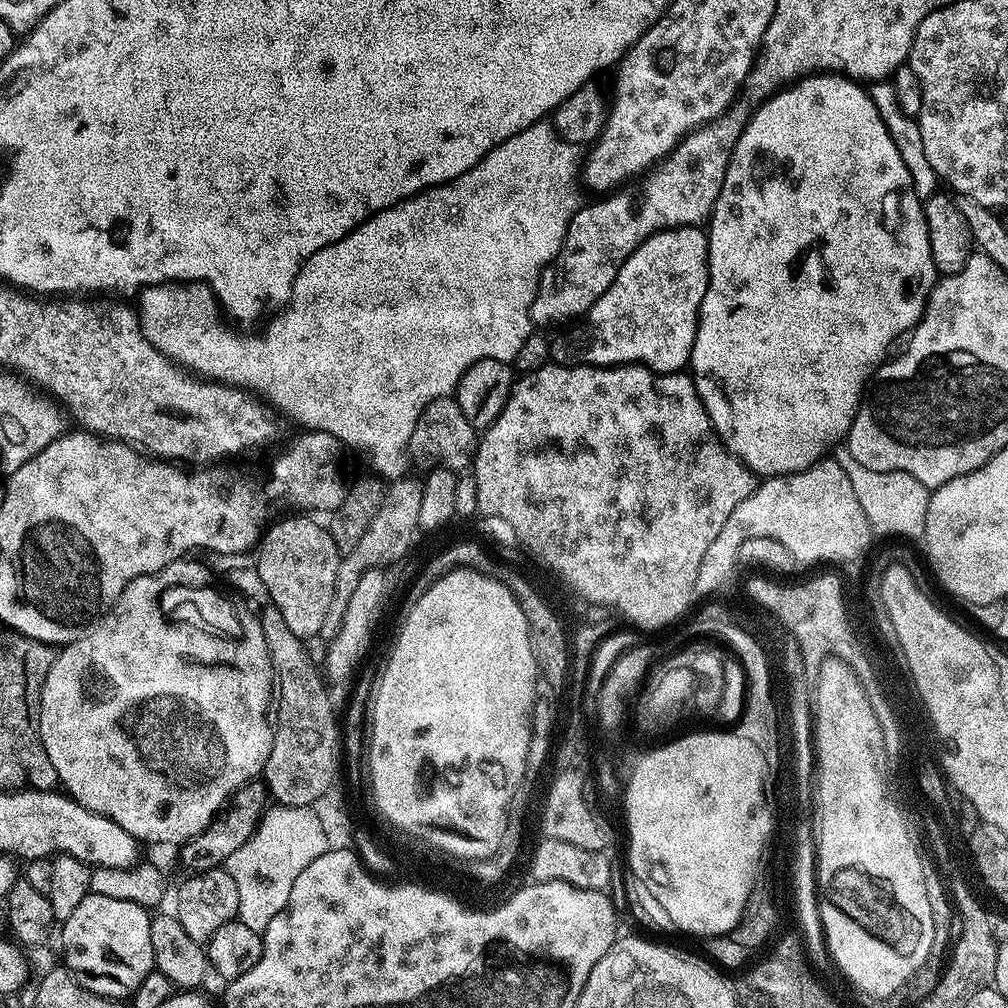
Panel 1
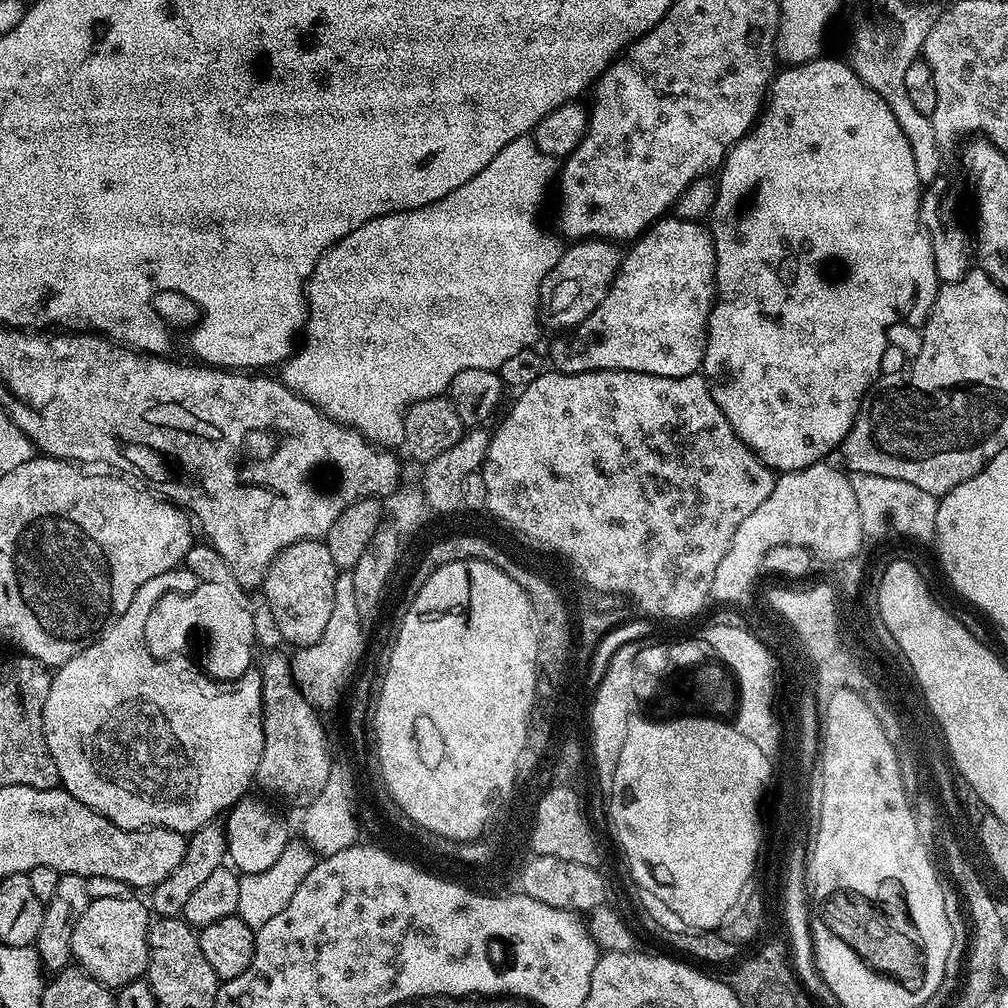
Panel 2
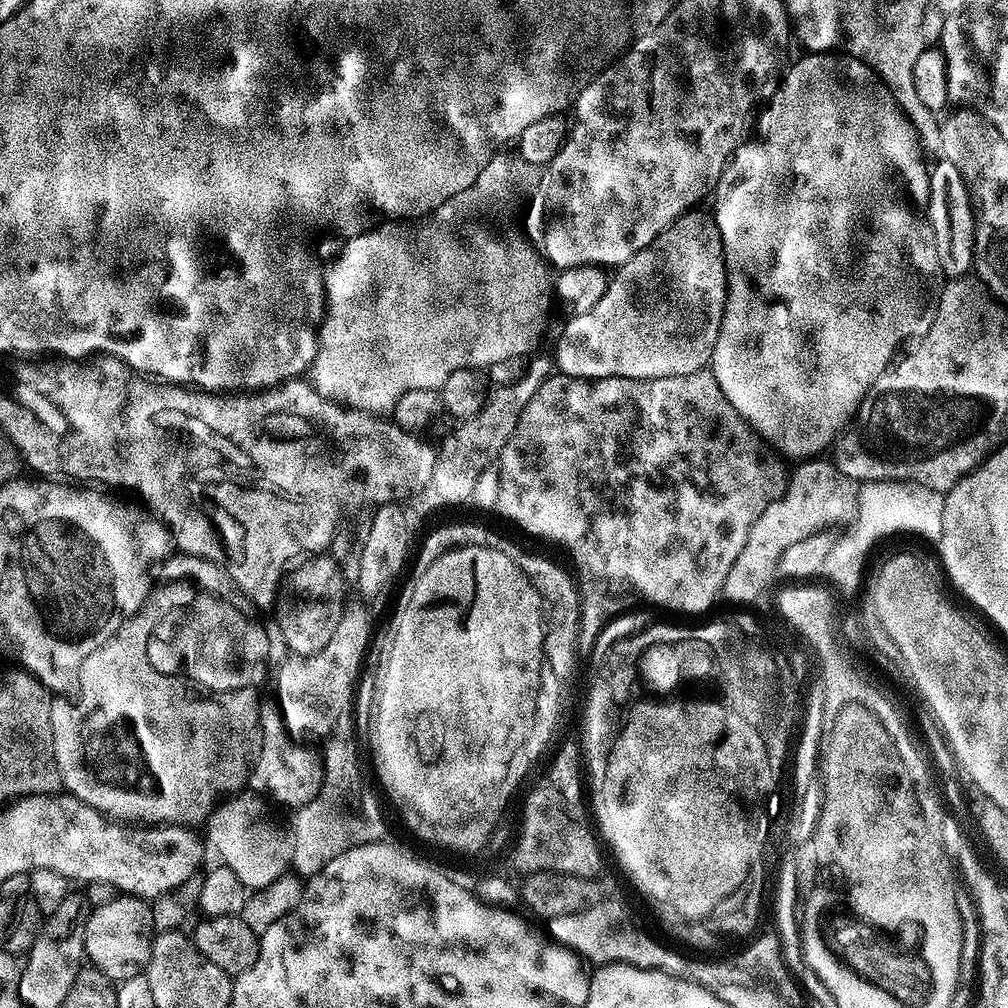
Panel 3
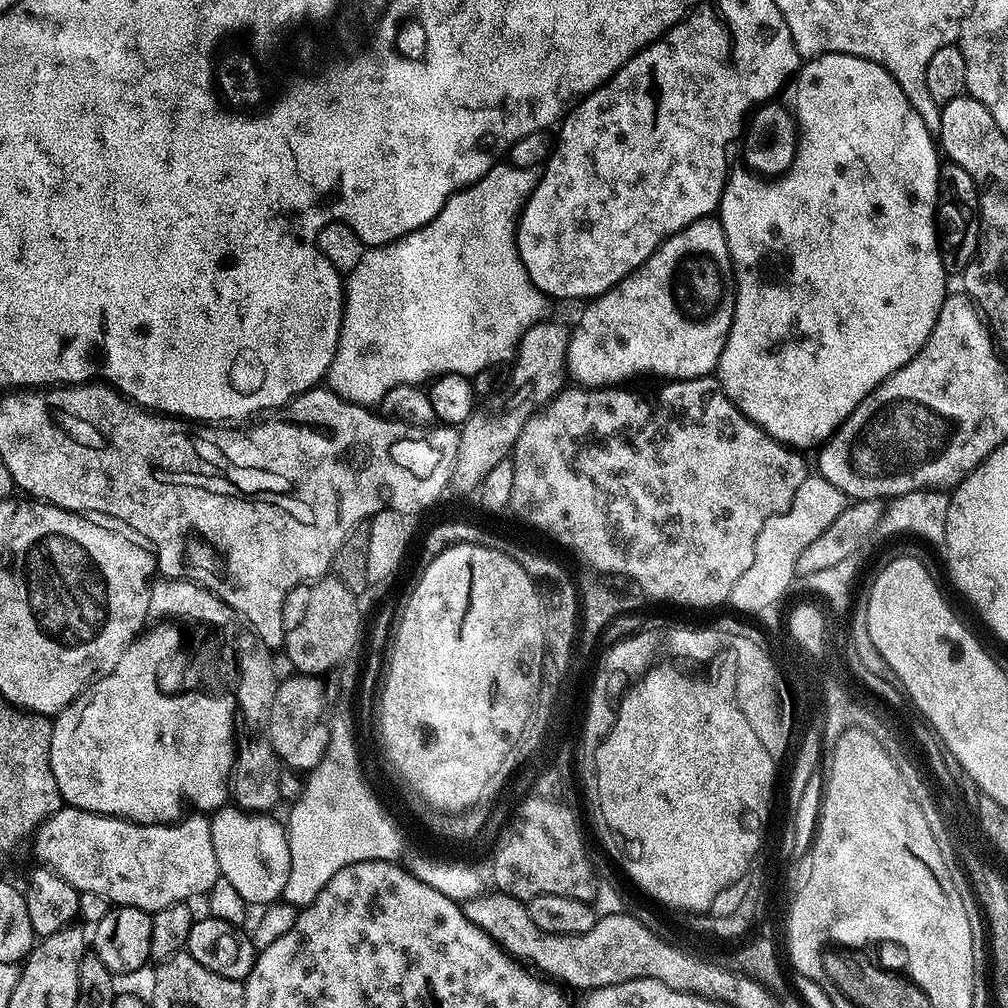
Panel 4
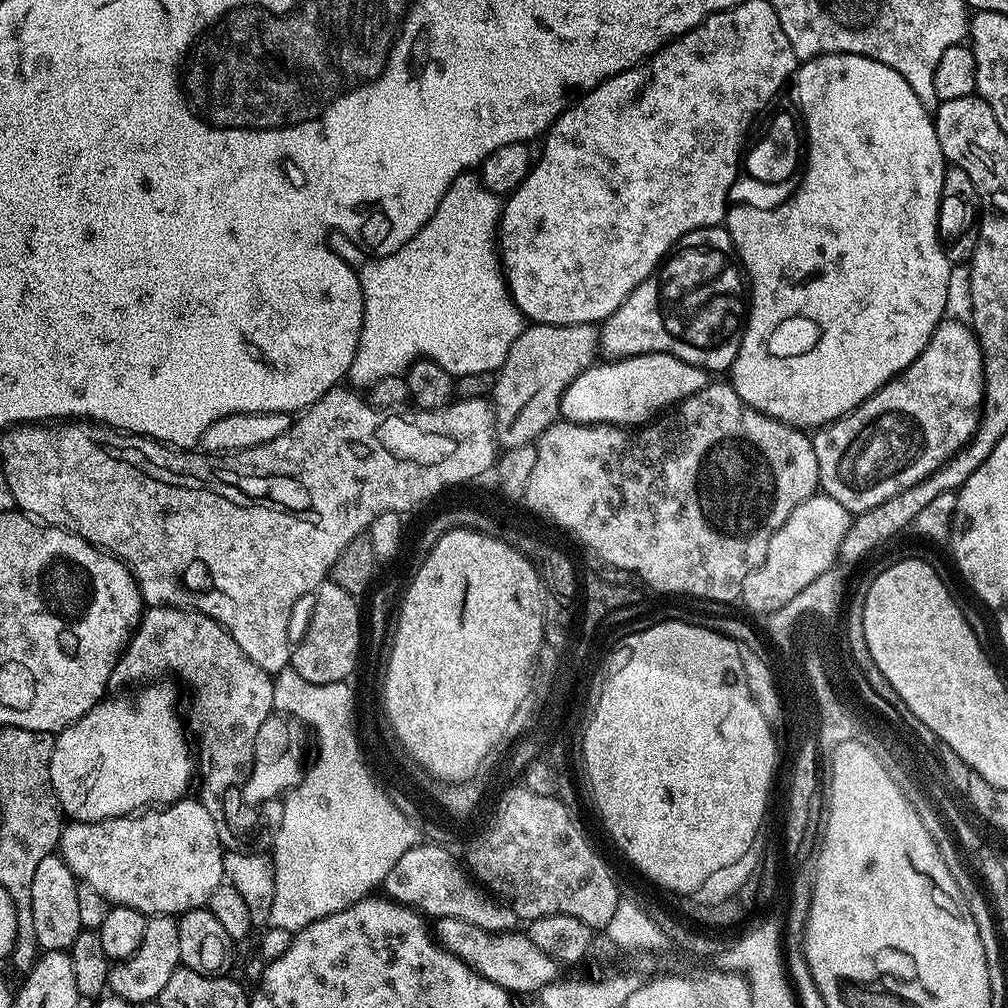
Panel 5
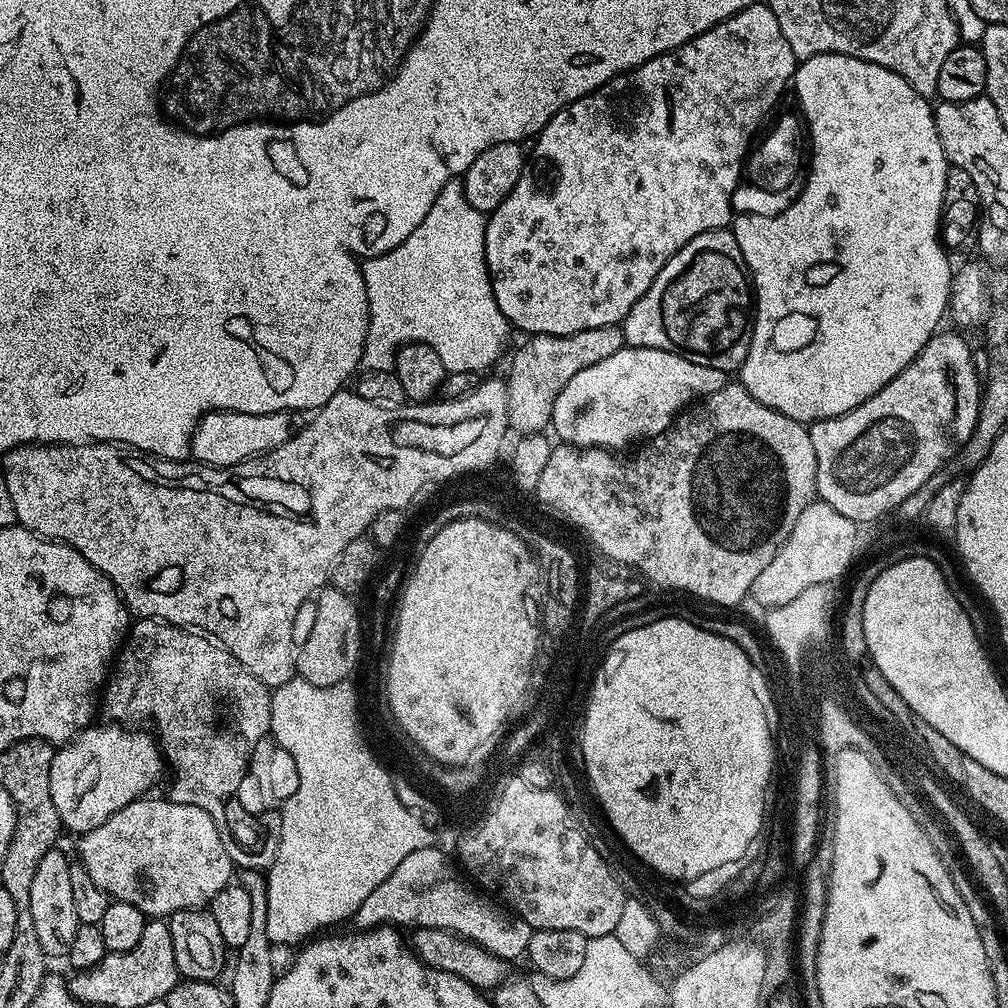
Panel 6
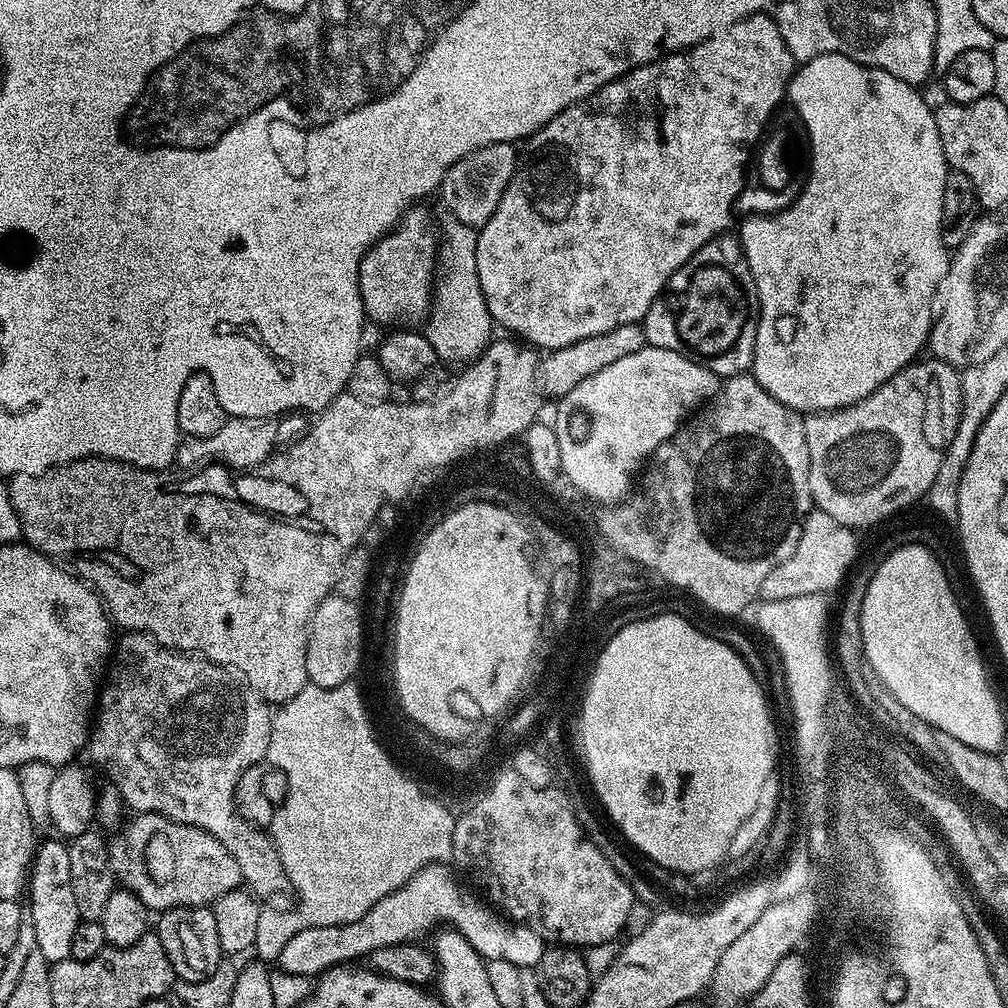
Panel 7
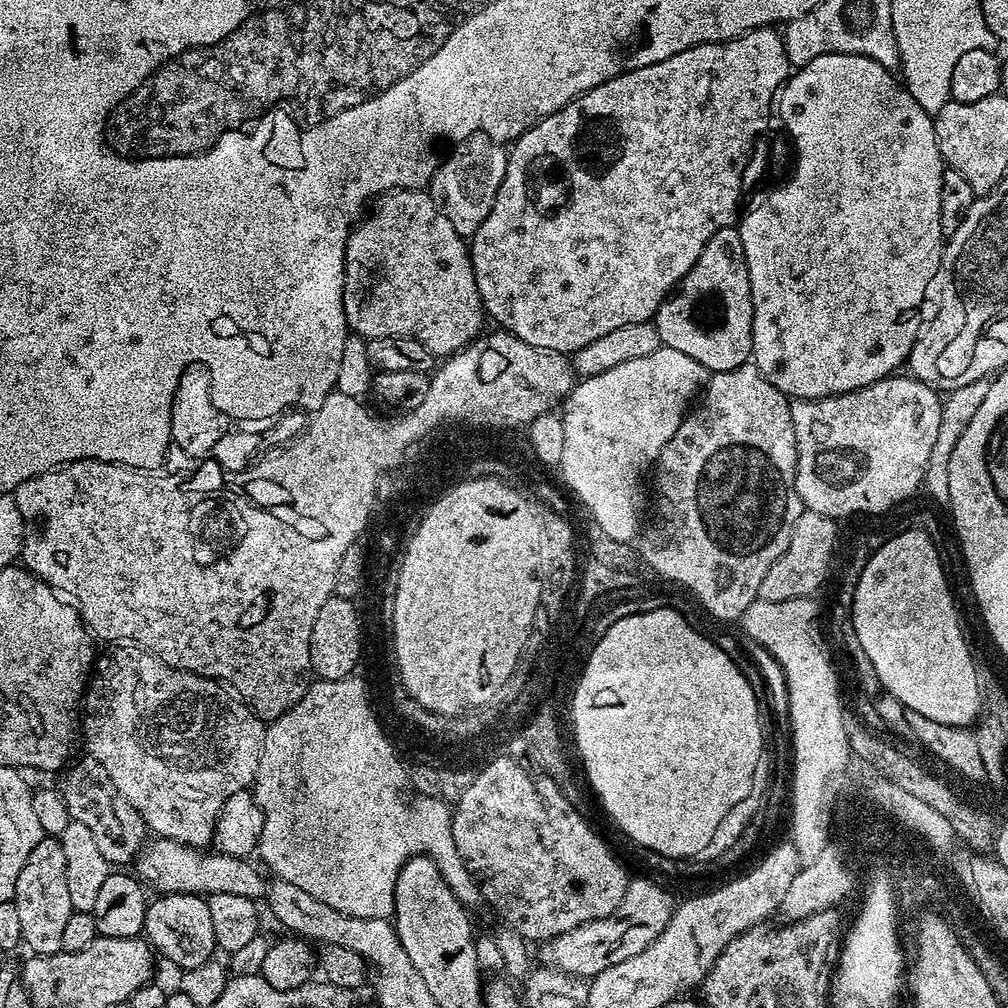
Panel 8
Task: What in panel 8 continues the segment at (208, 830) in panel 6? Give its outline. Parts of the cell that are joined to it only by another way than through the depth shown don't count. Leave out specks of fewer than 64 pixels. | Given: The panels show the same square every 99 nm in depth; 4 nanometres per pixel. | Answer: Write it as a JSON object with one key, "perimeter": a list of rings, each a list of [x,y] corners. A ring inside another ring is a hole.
{"perimeter":[[[152,838],[140,849],[134,860],[135,875],[145,885],[153,884],[157,893],[195,892],[197,894],[242,894],[259,901],[266,892],[266,876],[252,865],[253,861],[239,856],[226,856],[219,850],[201,850],[173,840]]]}

